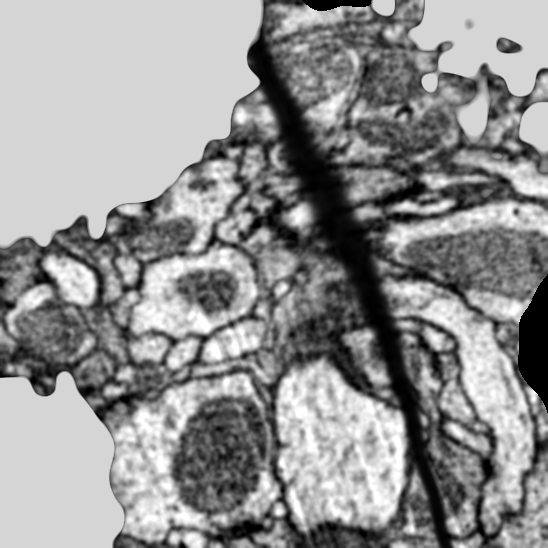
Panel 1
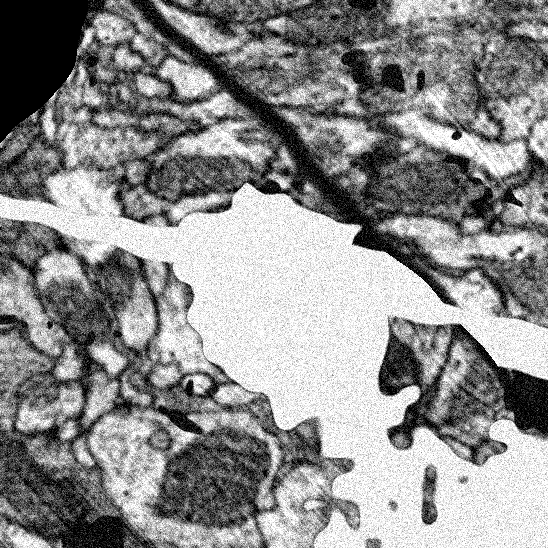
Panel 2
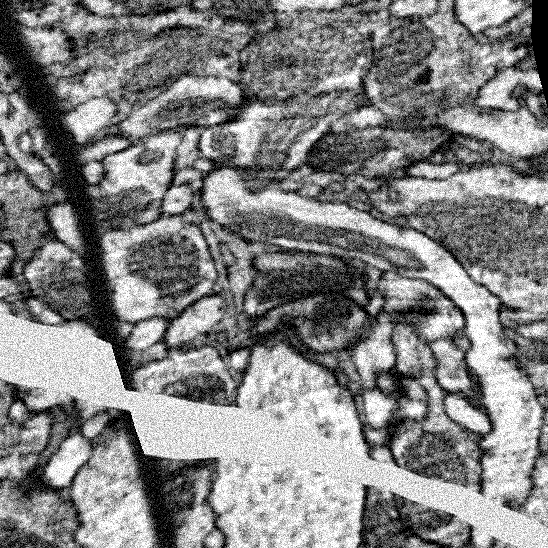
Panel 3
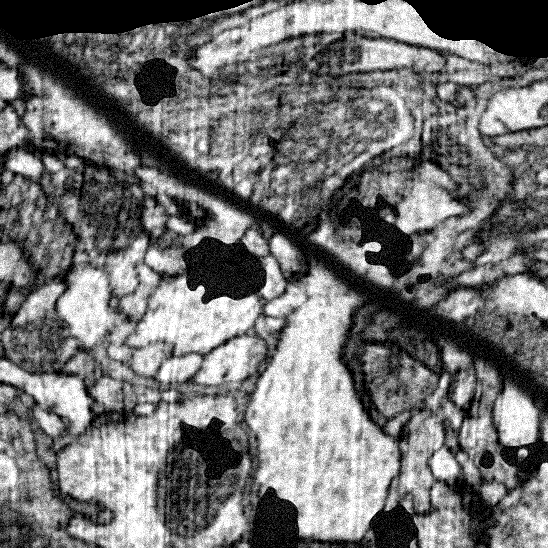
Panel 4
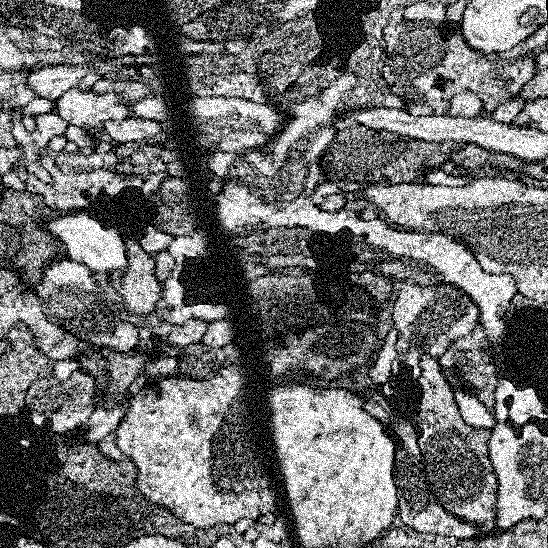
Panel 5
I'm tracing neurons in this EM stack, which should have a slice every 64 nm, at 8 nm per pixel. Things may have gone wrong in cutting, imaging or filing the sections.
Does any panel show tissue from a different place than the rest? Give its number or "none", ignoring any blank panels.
none

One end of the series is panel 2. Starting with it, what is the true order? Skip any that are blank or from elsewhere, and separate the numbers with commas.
2, 5, 3, 1, 4

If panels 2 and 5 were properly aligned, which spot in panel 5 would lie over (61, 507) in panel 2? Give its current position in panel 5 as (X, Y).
(102, 518)

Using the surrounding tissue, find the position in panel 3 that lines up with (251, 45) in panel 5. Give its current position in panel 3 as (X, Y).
(239, 31)

